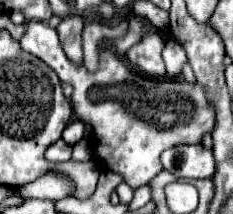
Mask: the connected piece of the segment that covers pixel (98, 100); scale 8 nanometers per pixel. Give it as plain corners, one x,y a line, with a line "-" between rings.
30,22
20,46
46,62
62,82
74,86
72,108
84,124
92,126
98,166
120,174
132,188
148,184
162,170
160,154
166,148
200,144
206,132
214,132
216,110
200,84
138,74
112,48
100,50
98,70
90,72
84,64
76,64
66,56
58,32
44,22

